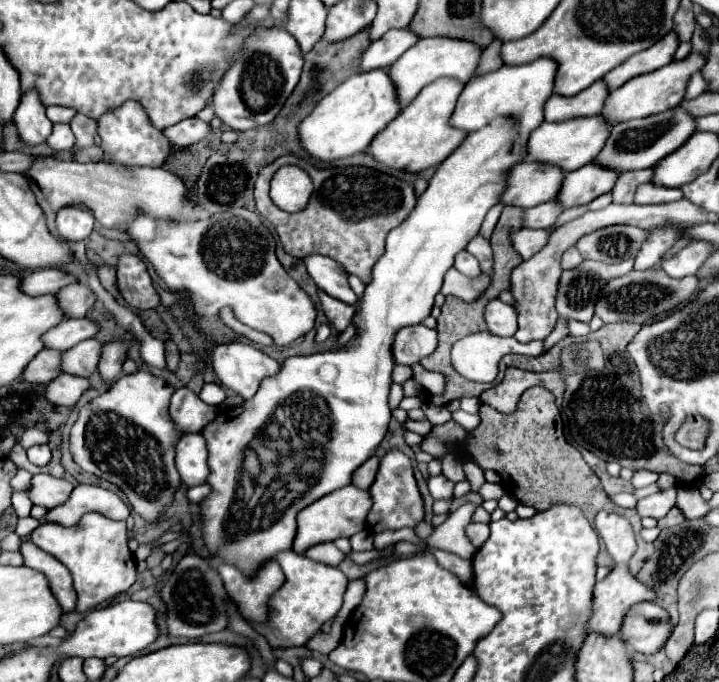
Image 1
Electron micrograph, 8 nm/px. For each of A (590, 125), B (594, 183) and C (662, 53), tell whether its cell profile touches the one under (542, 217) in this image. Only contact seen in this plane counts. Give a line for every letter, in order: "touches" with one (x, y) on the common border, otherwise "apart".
A: apart
B: touches (557, 205)
C: apart

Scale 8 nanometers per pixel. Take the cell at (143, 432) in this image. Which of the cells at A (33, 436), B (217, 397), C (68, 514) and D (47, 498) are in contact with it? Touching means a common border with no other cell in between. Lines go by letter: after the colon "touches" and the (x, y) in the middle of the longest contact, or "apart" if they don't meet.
A: apart
B: apart
C: touches (129, 506)
D: apart

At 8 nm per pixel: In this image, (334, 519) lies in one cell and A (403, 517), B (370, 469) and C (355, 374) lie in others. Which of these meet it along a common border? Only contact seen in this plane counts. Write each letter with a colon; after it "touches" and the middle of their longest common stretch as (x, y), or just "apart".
A: touches (370, 508)
B: touches (357, 487)
C: touches (310, 504)

